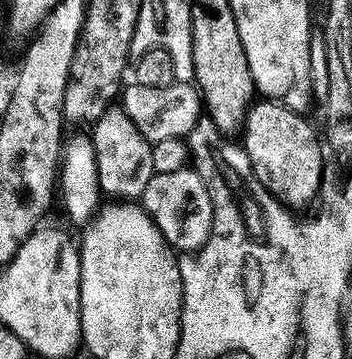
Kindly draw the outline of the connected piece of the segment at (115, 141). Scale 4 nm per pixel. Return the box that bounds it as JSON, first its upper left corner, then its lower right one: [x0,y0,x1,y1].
[93,107,156,199]

